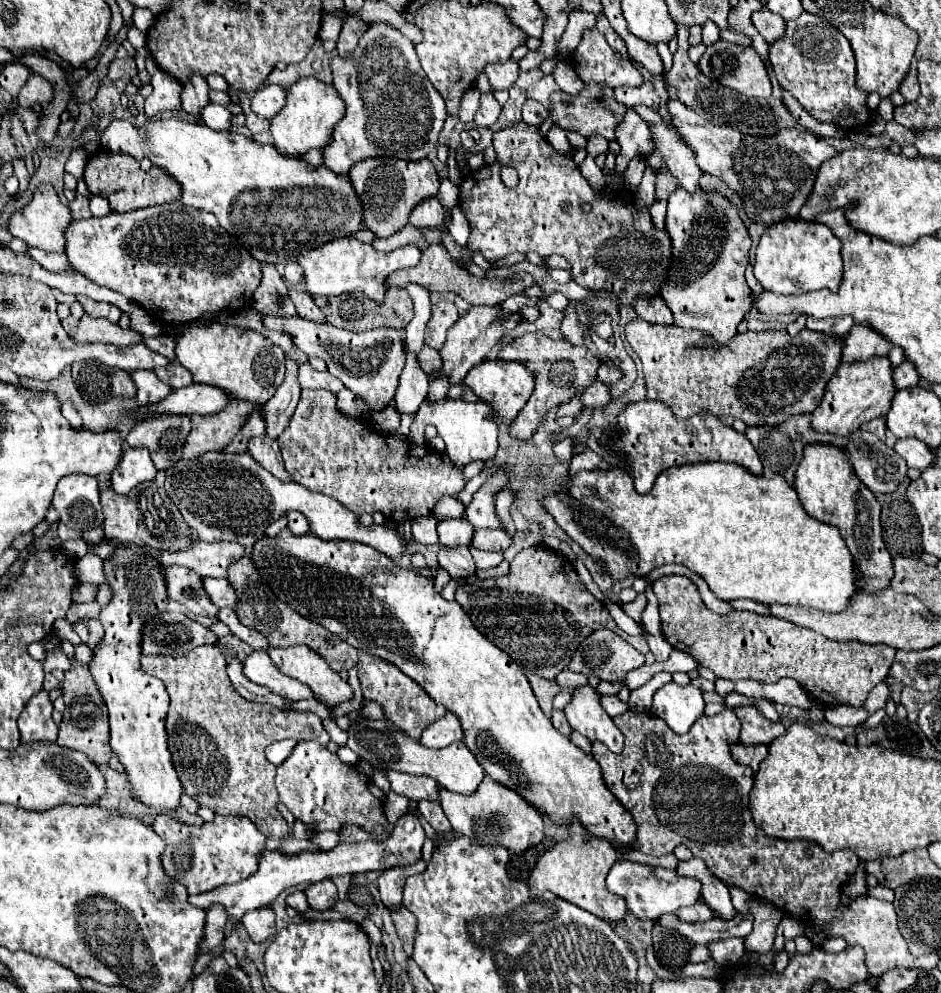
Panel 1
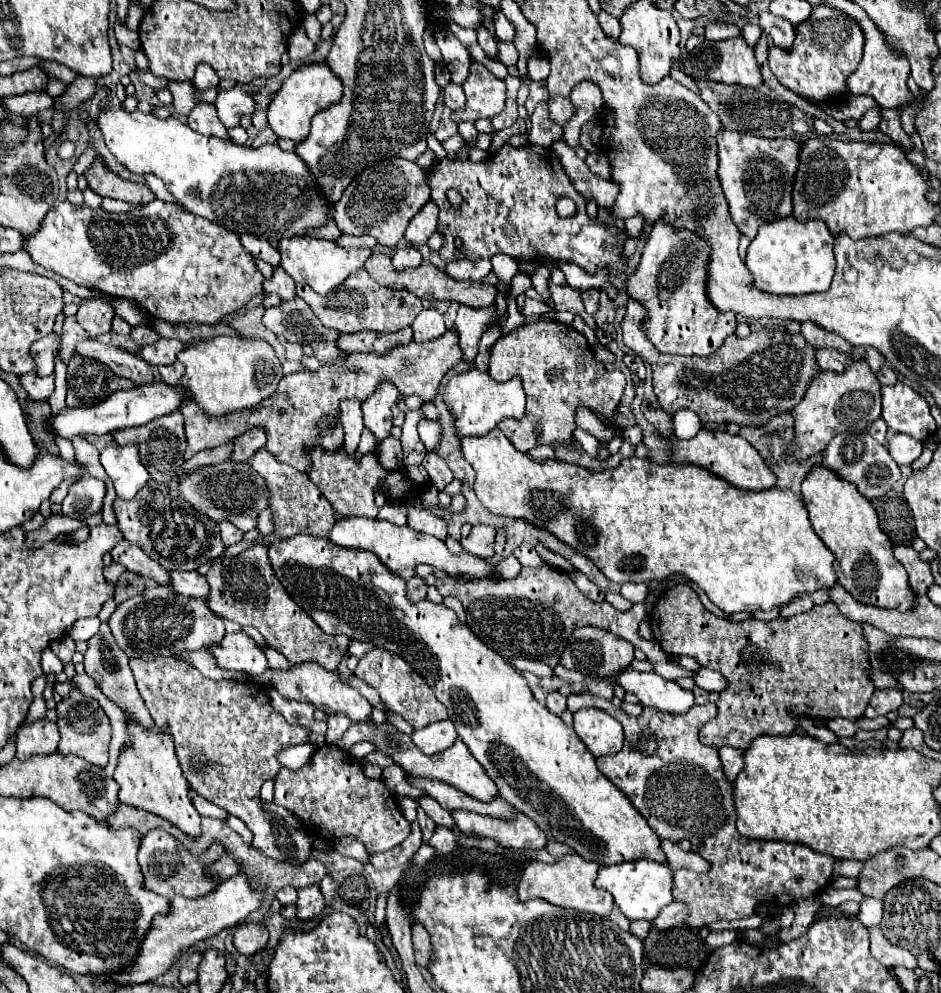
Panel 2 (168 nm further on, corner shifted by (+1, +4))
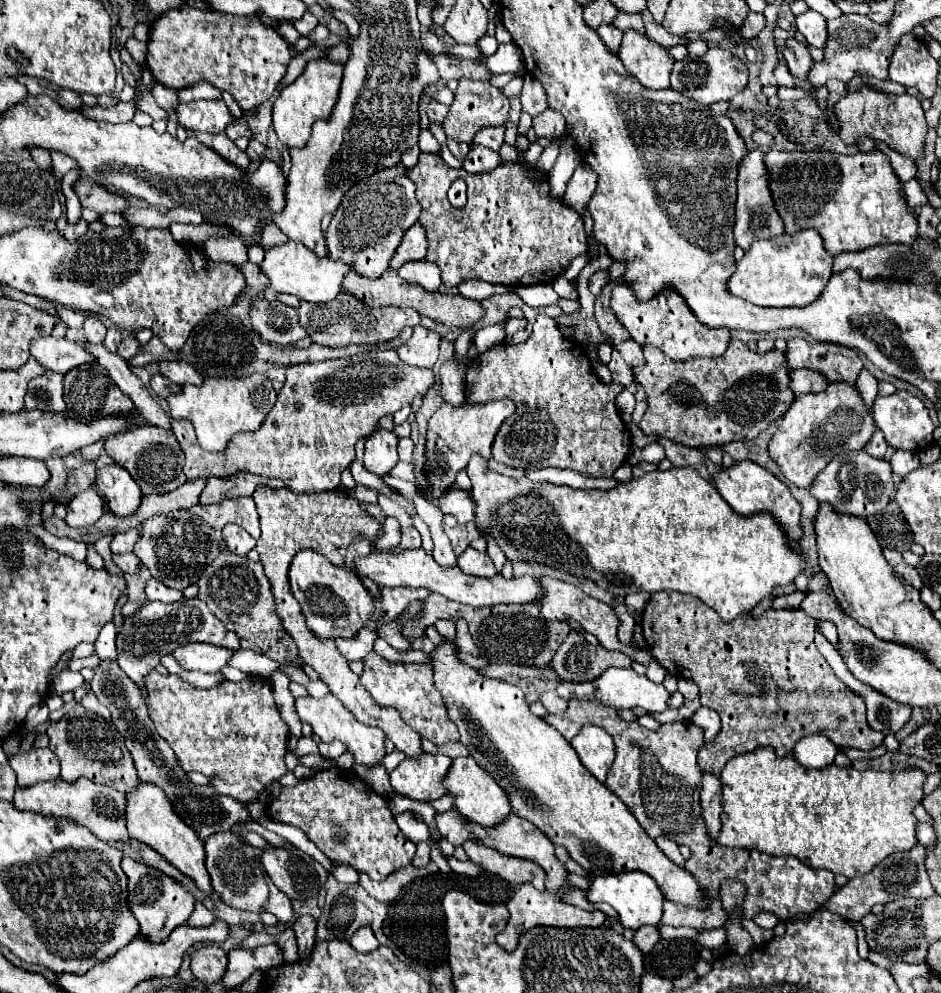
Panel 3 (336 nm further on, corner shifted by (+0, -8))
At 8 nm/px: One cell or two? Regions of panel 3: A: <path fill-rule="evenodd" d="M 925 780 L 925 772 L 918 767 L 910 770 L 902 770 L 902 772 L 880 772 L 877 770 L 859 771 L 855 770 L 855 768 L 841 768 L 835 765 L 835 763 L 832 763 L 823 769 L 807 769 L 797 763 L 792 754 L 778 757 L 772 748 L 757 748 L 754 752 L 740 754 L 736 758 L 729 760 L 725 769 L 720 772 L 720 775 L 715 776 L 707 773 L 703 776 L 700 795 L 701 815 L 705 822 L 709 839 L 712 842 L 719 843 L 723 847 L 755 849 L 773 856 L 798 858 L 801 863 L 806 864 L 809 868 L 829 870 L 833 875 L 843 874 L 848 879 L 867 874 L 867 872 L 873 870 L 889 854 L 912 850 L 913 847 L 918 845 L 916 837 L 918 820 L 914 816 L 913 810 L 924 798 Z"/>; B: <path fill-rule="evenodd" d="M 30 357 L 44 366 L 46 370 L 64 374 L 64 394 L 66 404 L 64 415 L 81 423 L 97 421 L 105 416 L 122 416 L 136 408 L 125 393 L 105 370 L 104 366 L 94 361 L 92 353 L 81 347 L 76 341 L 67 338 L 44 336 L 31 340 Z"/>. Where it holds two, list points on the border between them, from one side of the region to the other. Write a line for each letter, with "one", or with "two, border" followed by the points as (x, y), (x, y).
A: two, border (720, 775), (720, 829), (716, 841)
B: two, border (93, 362), (85, 362), (72, 367), (64, 375)

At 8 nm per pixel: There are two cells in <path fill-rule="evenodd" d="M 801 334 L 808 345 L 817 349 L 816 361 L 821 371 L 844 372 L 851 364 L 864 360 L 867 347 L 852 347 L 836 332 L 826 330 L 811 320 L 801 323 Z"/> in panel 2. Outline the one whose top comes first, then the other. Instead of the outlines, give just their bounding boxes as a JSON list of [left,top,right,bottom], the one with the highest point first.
[[801,320,853,354],[817,347,867,372]]

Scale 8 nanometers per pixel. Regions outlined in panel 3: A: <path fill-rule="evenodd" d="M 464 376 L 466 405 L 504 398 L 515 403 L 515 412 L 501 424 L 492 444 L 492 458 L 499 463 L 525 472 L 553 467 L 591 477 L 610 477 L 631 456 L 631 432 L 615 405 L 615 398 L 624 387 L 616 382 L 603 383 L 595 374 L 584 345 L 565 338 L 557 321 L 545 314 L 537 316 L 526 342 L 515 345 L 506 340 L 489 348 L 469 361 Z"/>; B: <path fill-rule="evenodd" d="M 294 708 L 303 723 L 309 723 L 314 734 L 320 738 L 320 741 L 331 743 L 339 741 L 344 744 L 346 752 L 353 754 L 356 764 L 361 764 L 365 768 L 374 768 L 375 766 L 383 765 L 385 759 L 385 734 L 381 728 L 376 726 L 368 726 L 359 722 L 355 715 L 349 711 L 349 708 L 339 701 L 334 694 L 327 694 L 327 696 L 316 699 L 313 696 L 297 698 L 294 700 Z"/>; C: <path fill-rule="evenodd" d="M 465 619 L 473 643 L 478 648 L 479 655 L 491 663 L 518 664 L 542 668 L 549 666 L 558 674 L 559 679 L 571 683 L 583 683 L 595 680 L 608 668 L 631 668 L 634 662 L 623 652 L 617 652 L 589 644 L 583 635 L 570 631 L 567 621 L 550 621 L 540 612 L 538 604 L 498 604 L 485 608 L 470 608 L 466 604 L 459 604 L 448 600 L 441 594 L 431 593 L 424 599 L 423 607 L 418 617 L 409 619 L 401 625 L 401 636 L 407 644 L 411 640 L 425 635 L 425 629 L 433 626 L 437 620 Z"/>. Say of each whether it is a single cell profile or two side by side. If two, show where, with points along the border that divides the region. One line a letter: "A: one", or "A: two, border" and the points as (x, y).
A: one
B: one
C: two, border (570, 631), (556, 649), (550, 659), (550, 663)

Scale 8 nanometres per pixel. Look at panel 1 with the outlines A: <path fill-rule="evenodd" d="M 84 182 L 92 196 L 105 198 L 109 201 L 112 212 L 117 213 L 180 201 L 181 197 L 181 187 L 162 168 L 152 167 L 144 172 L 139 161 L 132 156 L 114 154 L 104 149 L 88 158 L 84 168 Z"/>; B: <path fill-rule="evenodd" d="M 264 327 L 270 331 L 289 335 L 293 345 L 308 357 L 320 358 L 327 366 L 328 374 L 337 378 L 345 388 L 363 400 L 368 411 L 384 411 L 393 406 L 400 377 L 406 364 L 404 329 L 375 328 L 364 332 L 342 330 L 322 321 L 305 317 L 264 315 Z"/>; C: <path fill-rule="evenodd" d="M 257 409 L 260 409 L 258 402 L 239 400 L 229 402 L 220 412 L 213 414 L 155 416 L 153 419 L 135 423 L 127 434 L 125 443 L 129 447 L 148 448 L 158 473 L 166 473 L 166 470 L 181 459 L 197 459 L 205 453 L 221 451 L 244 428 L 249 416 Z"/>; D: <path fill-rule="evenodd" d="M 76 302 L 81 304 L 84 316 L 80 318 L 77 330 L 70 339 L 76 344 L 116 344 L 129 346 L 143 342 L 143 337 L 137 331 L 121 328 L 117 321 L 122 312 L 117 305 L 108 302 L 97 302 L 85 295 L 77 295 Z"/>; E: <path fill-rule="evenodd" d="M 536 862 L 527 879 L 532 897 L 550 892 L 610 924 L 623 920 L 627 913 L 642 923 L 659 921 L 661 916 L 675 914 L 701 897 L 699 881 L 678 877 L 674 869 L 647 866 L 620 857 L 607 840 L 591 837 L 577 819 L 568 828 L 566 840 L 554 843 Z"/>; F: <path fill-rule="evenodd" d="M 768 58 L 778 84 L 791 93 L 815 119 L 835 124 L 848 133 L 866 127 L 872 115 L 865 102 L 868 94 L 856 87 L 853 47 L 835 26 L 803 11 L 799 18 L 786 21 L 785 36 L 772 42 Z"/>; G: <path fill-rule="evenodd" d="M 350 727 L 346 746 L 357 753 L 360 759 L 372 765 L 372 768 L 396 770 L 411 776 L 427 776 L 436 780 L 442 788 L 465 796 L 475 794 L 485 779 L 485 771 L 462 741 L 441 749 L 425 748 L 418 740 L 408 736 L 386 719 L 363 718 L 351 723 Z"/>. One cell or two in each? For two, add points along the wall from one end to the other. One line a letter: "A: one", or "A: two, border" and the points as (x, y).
A: one
B: one
C: two, border (190, 416), (190, 429), (182, 447), (182, 458)
D: two, border (84, 316), (98, 316), (116, 324)
E: two, border (619, 856), (605, 876), (605, 886), (625, 902), (628, 912)
F: one
G: one

